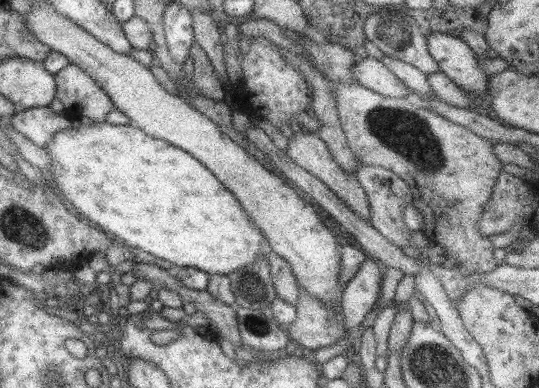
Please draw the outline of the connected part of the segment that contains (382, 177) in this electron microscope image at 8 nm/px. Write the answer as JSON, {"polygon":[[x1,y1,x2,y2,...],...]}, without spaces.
{"polygon":[[360,166,356,169,356,177,359,185,366,193,369,204,370,225,382,236,386,241,394,246,403,247,414,246,410,242,410,231,402,221,402,208,405,204,411,202,411,192,408,185,394,173,381,168,380,166]]}

